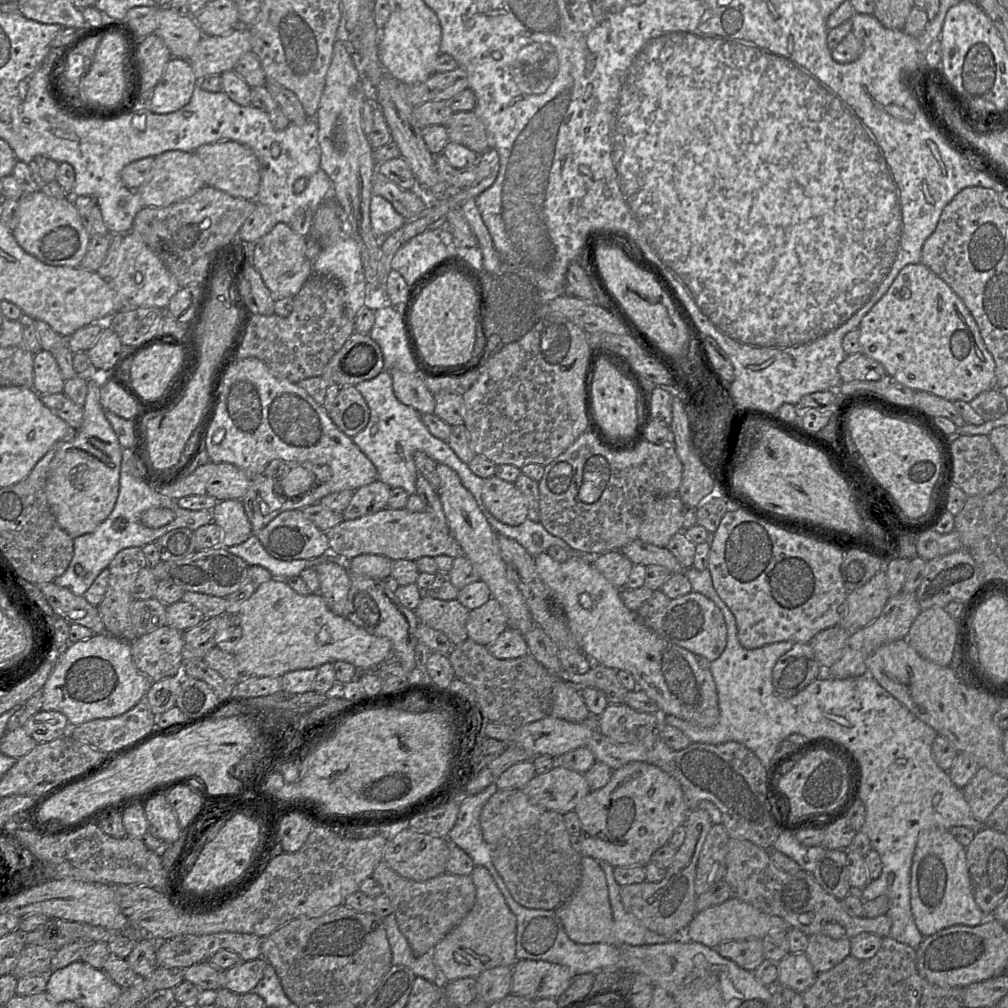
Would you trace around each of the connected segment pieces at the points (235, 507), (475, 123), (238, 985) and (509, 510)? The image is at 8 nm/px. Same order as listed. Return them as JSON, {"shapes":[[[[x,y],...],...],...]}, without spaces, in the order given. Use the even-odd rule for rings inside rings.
{"shapes":[[[[241,500],[218,501],[212,509],[212,520],[222,530],[223,547],[239,545],[253,534]]],[[[474,111],[454,112],[444,126],[449,142],[459,143],[478,155],[489,149],[486,127]]],[[[262,957],[240,963],[223,970],[223,987],[237,994],[243,995],[253,991],[262,979],[267,962]]],[[[493,475],[486,479],[482,500],[489,512],[504,524],[517,526],[527,519],[528,501],[514,483]]]]}

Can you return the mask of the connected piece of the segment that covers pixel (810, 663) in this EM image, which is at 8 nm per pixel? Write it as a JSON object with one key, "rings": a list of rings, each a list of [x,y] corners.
{"rings":[[[795,643],[781,656],[772,671],[774,692],[781,698],[790,698],[824,674],[808,643]]]}

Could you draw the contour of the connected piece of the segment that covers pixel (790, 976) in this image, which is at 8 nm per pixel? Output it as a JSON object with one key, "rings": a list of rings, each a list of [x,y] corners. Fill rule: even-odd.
{"rings":[[[804,952],[789,953],[778,963],[778,987],[790,988],[802,994],[814,985],[817,976]]]}

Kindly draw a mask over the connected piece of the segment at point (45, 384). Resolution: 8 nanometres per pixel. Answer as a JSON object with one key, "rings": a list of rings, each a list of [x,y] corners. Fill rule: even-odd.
{"rings":[[[42,349],[33,356],[33,389],[39,395],[63,393],[65,380],[52,353]]]}

